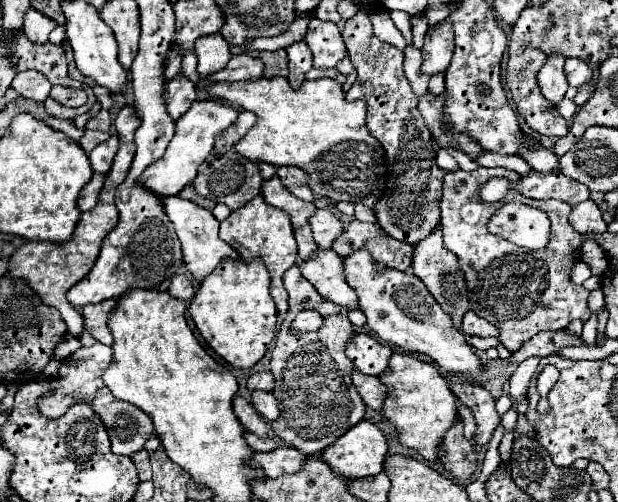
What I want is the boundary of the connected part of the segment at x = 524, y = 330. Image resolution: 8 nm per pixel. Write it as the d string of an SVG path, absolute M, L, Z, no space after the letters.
M480 167L472 173L454 171L444 175L444 195L442 195L442 233L444 245L450 253L458 257L458 265L466 279L470 309L488 319L500 331L500 343L508 351L518 351L526 341L530 341L540 331L560 331L566 329L570 321L580 319L582 323L590 319L590 309L586 305L588 291L570 281L572 267L580 261L582 235L574 231L568 223L570 205L562 201L534 201L526 199L518 191L508 191L504 201L522 201L536 209L542 209L550 221L550 241L544 249L526 251L506 239L492 235L486 227L488 219L498 209L498 203L484 203L478 197L478 189L492 177L506 177L508 181L522 179L514 171L506 169L486 169Z

